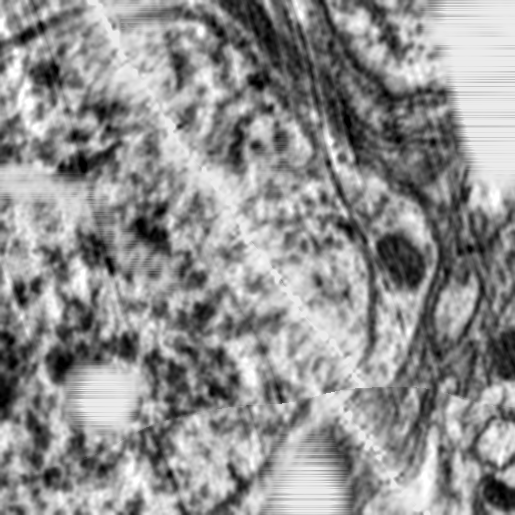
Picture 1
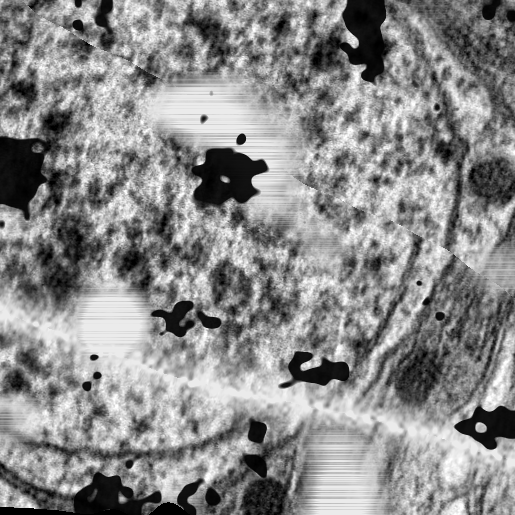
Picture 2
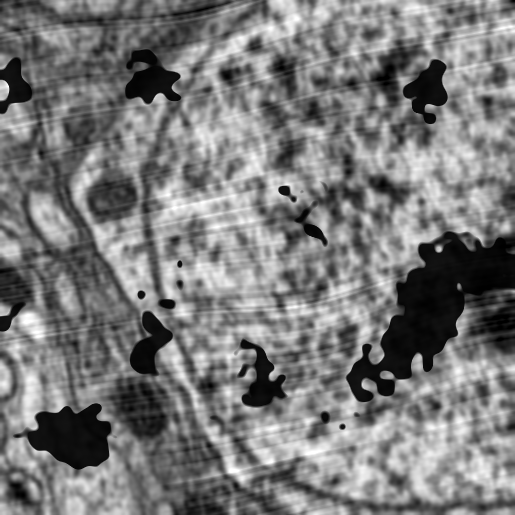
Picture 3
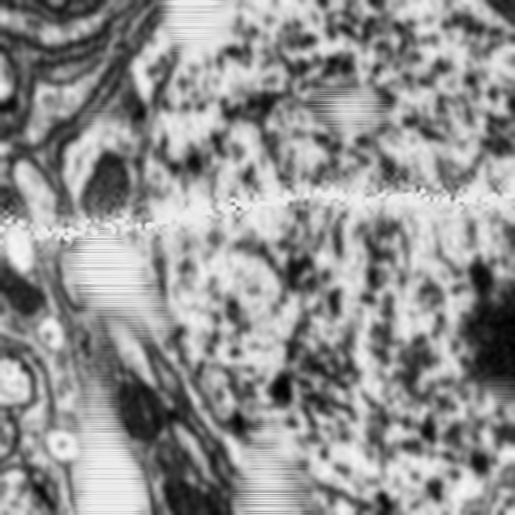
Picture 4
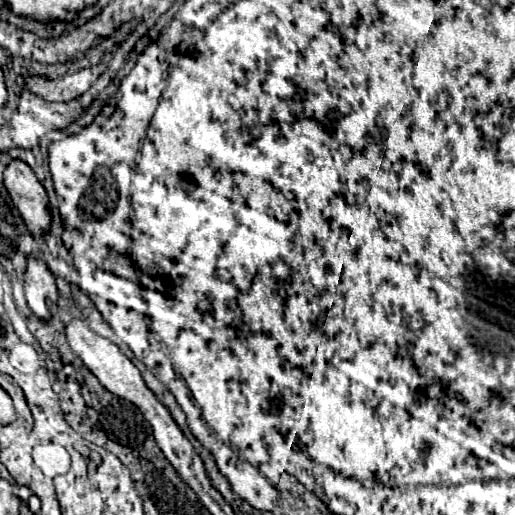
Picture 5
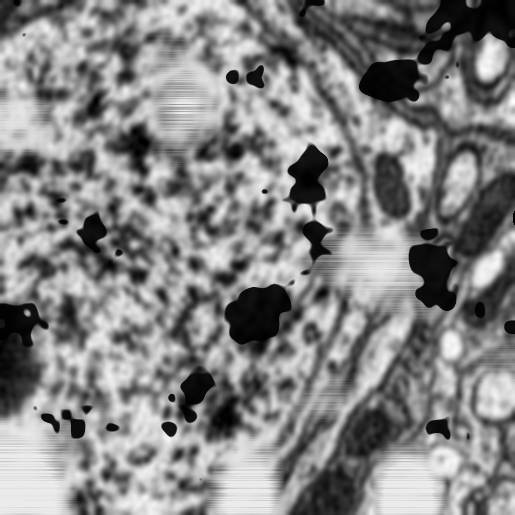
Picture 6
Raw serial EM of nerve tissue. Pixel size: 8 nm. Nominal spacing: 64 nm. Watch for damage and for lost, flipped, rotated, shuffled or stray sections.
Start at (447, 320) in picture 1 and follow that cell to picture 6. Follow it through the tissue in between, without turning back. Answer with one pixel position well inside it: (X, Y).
(461, 174)

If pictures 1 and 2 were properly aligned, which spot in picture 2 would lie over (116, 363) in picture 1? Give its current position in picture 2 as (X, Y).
(184, 267)

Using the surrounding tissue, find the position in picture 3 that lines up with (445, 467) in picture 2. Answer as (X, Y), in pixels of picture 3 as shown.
(83, 509)

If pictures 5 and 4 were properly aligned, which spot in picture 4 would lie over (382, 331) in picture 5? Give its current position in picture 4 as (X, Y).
(381, 365)

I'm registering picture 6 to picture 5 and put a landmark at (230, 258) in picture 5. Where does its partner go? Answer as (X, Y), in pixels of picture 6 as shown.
(268, 265)

